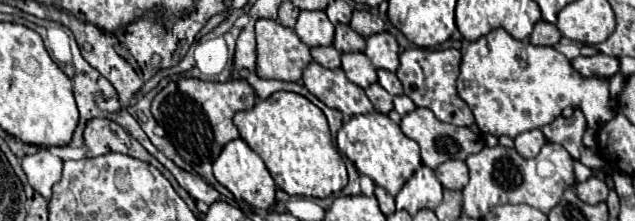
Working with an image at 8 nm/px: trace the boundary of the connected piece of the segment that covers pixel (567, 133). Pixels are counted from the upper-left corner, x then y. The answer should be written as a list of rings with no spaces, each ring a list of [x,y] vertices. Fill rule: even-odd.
[[[574,108],[574,114],[570,118],[558,117],[552,124],[546,124],[542,128],[546,140],[562,144],[574,160],[580,158],[584,130],[586,130],[586,118],[580,112],[580,108]]]

